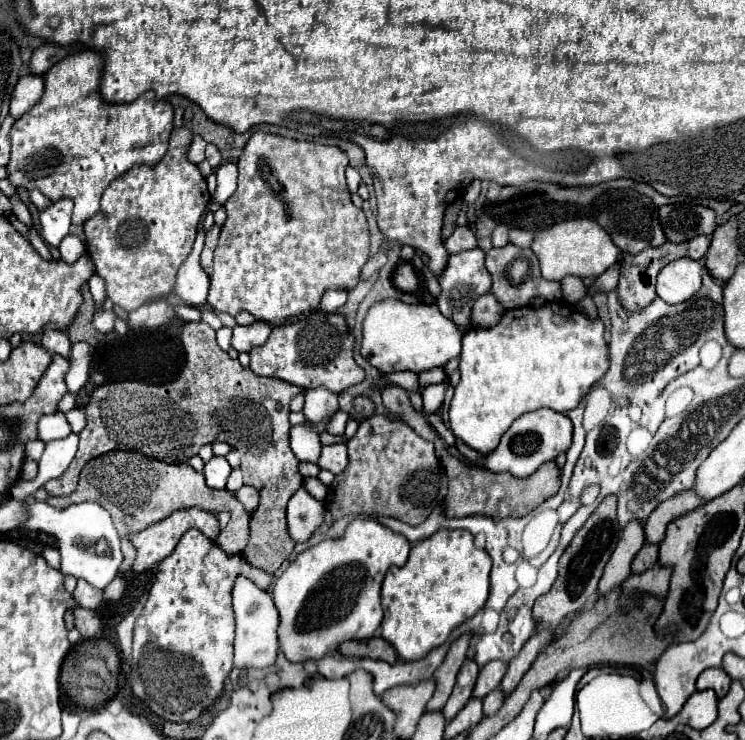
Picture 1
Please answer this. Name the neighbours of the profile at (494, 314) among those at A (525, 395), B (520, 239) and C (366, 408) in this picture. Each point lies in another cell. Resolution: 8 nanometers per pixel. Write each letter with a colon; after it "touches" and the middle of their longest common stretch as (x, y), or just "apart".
A: touches (491, 326)
B: apart
C: apart

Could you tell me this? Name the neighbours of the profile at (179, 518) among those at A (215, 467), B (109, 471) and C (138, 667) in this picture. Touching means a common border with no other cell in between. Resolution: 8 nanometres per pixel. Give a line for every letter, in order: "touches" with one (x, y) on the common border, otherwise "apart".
A: apart
B: touches (157, 522)
C: touches (180, 539)

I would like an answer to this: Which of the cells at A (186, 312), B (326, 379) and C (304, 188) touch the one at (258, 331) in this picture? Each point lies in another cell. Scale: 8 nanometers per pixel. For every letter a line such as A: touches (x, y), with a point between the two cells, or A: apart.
A: apart
B: touches (265, 342)
C: touches (265, 320)

